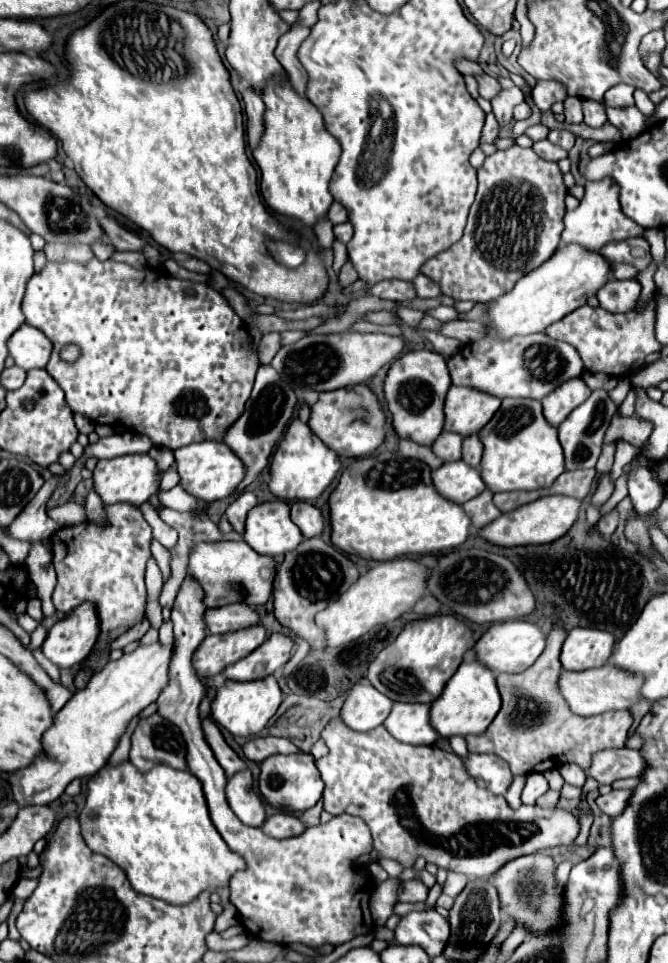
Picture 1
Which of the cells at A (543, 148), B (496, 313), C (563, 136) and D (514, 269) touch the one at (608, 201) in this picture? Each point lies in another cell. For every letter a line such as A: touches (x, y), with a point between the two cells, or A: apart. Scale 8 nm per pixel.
A: apart
B: touches (580, 246)
C: apart
D: touches (564, 227)

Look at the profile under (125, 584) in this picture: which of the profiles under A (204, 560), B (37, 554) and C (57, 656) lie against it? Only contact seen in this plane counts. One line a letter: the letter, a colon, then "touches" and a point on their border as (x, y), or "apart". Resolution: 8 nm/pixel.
A: apart
B: touches (56, 581)
C: touches (96, 613)

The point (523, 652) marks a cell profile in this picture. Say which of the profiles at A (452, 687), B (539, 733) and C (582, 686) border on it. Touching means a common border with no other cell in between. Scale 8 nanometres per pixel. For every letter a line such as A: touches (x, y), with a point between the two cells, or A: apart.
A: touches (487, 667)
B: touches (531, 663)
C: apart

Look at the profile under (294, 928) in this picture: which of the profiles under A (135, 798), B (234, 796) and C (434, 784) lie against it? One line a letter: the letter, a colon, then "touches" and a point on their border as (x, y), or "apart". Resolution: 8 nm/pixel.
A: touches (217, 829)
B: touches (234, 812)
C: touches (364, 823)

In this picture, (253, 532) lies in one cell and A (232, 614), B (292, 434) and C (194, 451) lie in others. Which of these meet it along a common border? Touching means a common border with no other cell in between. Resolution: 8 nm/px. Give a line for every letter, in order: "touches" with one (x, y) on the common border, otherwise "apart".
A: apart
B: touches (283, 500)
C: apart

